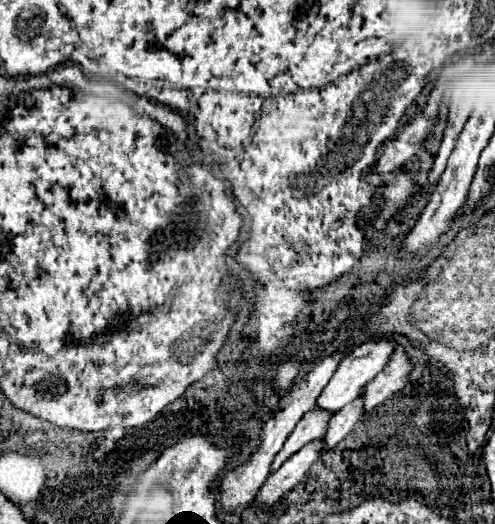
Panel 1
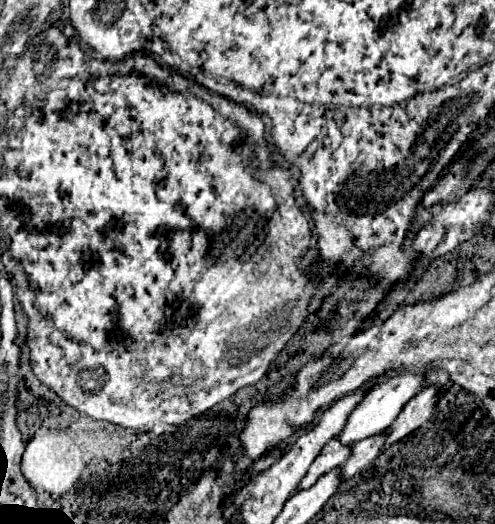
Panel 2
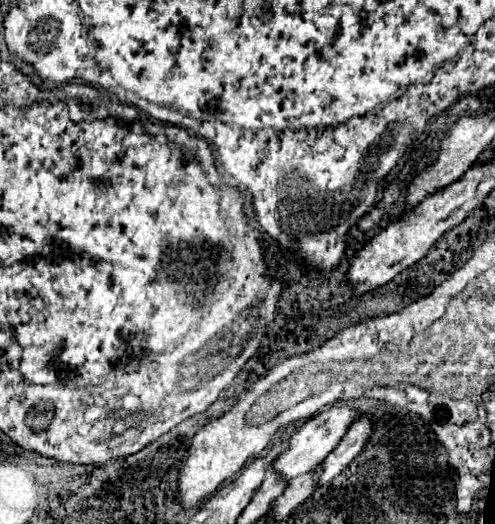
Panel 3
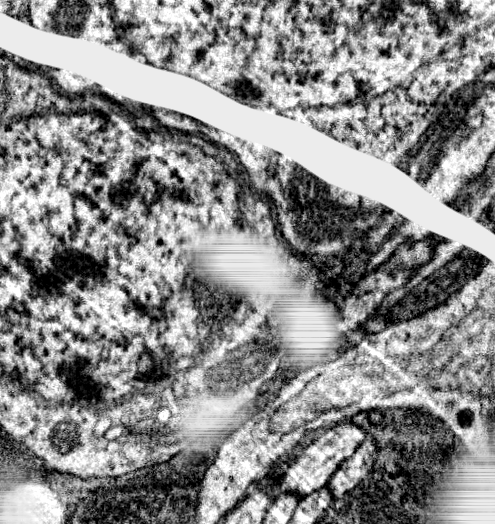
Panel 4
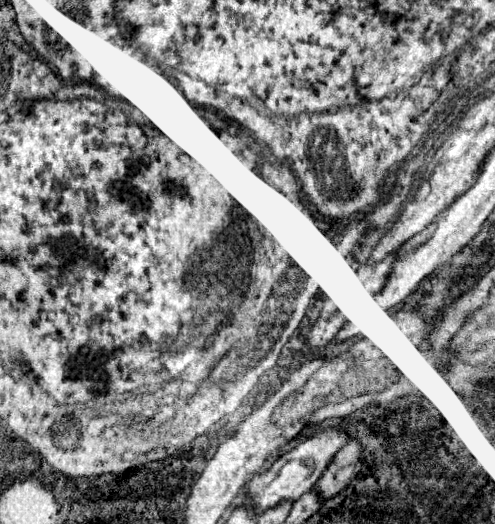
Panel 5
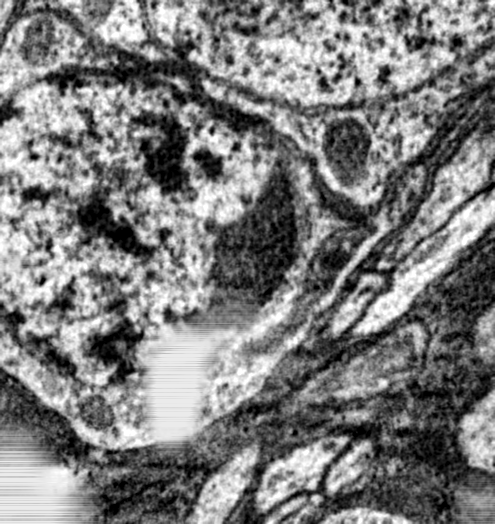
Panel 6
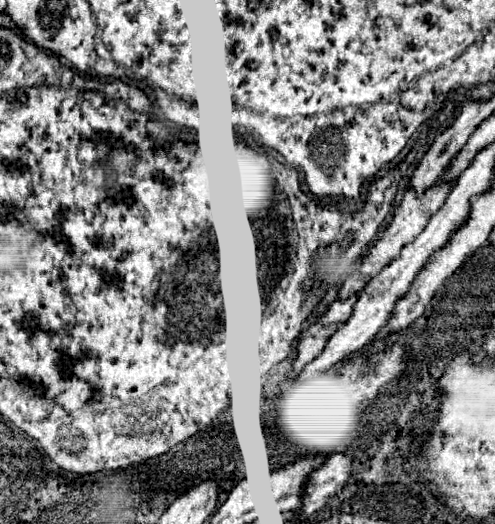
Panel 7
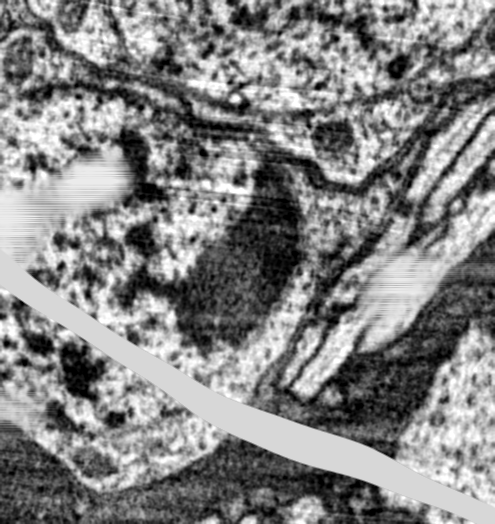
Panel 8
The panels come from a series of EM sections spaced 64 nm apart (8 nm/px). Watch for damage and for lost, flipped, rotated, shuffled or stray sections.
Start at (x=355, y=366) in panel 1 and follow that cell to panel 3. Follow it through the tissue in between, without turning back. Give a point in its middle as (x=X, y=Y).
(x=314, y=439)

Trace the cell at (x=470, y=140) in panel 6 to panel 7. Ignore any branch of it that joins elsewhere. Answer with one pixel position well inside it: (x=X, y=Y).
(x=412, y=217)

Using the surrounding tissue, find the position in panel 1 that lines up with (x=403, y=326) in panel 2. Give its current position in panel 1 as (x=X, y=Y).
(x=352, y=306)

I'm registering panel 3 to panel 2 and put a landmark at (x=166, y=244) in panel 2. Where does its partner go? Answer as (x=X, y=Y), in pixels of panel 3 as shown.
(x=111, y=273)

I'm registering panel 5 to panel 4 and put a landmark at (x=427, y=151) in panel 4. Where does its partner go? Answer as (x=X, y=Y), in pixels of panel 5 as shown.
(x=426, y=160)

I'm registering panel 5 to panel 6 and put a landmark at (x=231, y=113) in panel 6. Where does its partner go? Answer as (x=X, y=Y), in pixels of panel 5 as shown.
(x=213, y=116)

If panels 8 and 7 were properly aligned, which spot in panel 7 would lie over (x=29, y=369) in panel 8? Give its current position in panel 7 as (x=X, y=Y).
(x=14, y=349)

